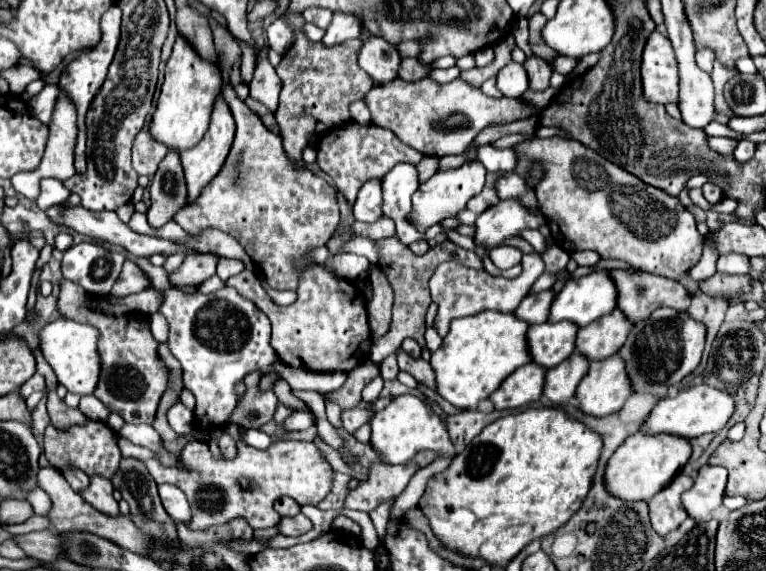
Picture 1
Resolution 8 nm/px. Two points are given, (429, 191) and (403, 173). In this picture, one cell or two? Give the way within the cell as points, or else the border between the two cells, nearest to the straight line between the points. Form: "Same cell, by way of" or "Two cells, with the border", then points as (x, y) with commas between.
Two cells, with the border (421, 183), (411, 199), (412, 211), (408, 215), (408, 221), (416, 227), (419, 233), (424, 233), (428, 228), (436, 224), (442, 224)

